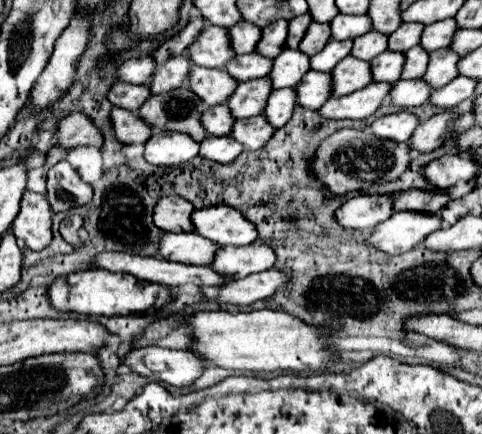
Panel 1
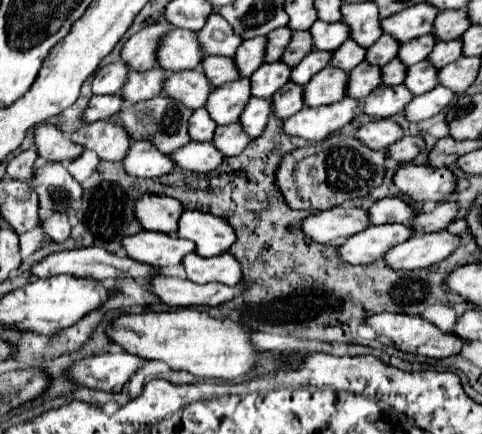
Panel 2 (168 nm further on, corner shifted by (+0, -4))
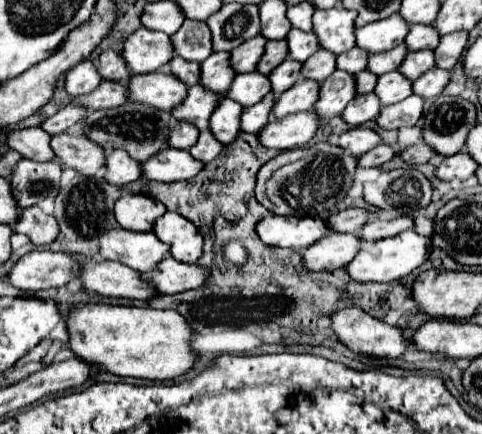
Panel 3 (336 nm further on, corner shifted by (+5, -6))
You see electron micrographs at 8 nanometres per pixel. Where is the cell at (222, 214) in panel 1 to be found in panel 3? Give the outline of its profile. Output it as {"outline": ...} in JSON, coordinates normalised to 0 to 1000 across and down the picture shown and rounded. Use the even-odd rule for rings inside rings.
{"outline":[[[342,488],[322,507],[317,539],[355,567],[351,585],[380,608],[405,608],[417,594],[421,581],[421,548],[413,530],[380,502],[376,493],[363,488]]]}

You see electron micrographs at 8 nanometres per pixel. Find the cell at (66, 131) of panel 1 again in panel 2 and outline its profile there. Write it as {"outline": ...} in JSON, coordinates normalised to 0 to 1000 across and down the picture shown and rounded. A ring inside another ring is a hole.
{"outline":[[[83,286],[75,295],[75,336],[83,364],[116,373],[154,369],[174,350],[166,332],[149,332],[149,323],[112,286]]]}

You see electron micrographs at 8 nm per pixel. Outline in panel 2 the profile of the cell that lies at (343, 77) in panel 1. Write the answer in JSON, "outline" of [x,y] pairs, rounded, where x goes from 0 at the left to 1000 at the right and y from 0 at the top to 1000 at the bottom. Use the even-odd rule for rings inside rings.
{"outline":[[[672,157],[660,171],[647,175],[647,184],[631,203],[631,235],[635,244],[672,244],[714,230],[714,203],[718,194],[718,166],[705,166],[705,157]]]}

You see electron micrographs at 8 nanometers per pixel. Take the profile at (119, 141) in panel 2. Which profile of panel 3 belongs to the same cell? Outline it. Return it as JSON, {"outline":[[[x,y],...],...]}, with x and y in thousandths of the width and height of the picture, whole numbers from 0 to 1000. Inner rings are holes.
{"outline":[[[118,309],[106,313],[102,332],[135,387],[147,387],[172,406],[197,406],[218,378],[210,336],[185,327],[172,309]]]}

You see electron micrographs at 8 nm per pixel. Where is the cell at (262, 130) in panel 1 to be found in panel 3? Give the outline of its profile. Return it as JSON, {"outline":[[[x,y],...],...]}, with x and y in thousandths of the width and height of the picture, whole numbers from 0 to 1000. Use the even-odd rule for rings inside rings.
{"outline":[[[421,300],[421,304],[413,309],[413,323],[405,327],[405,336],[392,341],[396,359],[400,359],[405,369],[421,373],[421,378],[446,369],[459,346],[463,346],[463,332],[459,332],[434,300]]]}

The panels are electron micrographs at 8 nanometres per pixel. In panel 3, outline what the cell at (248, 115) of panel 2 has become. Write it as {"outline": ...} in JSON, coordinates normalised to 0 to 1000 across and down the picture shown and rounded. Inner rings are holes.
{"outline":[[[459,226],[446,263],[438,263],[438,309],[463,332],[475,332],[496,309],[496,272],[504,244],[496,244],[479,226]]]}

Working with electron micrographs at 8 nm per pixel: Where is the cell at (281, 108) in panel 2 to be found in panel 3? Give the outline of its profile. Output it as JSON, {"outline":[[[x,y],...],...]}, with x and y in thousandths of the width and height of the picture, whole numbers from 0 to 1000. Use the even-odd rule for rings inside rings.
{"outline":[[[558,212],[554,226],[546,226],[533,244],[504,249],[504,263],[500,263],[500,304],[533,309],[554,286],[558,263],[566,258],[566,240],[571,240],[571,226]]]}

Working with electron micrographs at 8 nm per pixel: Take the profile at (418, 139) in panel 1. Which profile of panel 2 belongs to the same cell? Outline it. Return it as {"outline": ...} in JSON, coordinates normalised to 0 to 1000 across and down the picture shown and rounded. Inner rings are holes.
{"outline":[[[838,313],[822,332],[813,332],[801,350],[805,350],[805,364],[817,364],[826,373],[855,373],[880,341],[884,341],[884,327],[876,313]]]}

